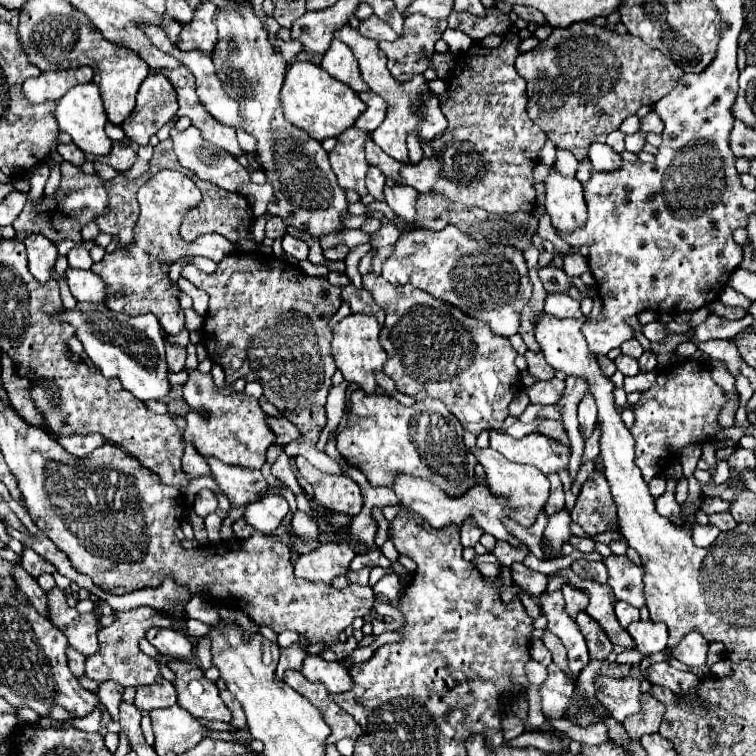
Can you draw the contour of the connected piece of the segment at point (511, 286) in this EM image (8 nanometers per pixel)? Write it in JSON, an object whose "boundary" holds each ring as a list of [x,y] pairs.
{"boundary":[[[446,226],[440,232],[426,228],[404,232],[384,260],[382,278],[394,286],[412,284],[426,290],[434,298],[460,308],[466,316],[486,322],[498,336],[512,336],[518,332],[520,312],[532,296],[528,266],[520,250],[476,242],[456,226]]]}

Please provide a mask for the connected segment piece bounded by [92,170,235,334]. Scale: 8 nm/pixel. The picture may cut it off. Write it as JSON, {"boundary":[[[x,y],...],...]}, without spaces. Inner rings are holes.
{"boundary":[[[158,172],[138,190],[138,202],[140,216],[134,228],[134,244],[130,244],[130,248],[118,248],[116,252],[106,254],[100,262],[92,264],[92,272],[104,280],[108,292],[112,294],[112,298],[106,302],[110,310],[126,312],[130,316],[152,312],[158,316],[166,334],[178,334],[184,328],[184,310],[178,304],[180,288],[170,280],[168,274],[160,270],[162,264],[170,264],[182,256],[201,256],[219,263],[235,251],[235,246],[219,234],[205,234],[192,242],[180,238],[178,230],[184,212],[196,208],[202,202],[202,192],[182,172]]]}

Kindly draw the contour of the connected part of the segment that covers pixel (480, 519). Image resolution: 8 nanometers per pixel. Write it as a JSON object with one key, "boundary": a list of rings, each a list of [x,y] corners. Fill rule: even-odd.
{"boundary":[[[398,476],[398,480],[394,480],[392,484],[392,490],[396,492],[398,496],[398,502],[414,512],[418,512],[432,528],[444,528],[448,524],[456,524],[456,526],[462,526],[462,522],[472,516],[476,520],[476,524],[492,534],[496,540],[504,540],[504,542],[510,542],[512,546],[522,546],[520,540],[516,540],[512,534],[508,534],[508,530],[504,528],[502,524],[502,518],[508,516],[504,512],[504,504],[506,500],[504,498],[496,498],[490,488],[486,486],[480,486],[480,484],[474,484],[472,488],[468,488],[462,496],[446,496],[446,492],[442,492],[436,484],[432,484],[430,480],[422,480],[422,478],[412,478],[412,476]]]}

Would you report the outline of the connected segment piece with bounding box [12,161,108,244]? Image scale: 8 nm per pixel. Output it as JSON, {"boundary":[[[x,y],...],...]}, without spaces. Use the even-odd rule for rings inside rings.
{"boundary":[[[66,161],[62,163],[60,169],[62,169],[62,177],[56,196],[43,196],[39,200],[28,198],[18,219],[13,222],[18,240],[24,240],[26,232],[36,232],[36,234],[44,234],[52,242],[70,238],[76,244],[80,244],[82,242],[80,228],[96,220],[96,216],[106,210],[108,196],[106,196],[106,188],[102,186],[102,178],[98,178],[96,174],[84,176],[79,168]],[[48,226],[52,226],[52,230],[48,230]]]}

